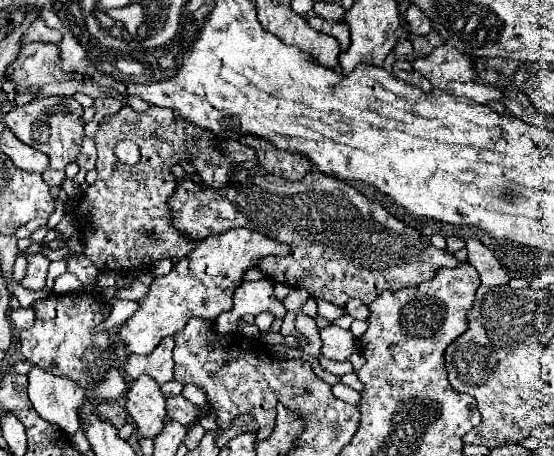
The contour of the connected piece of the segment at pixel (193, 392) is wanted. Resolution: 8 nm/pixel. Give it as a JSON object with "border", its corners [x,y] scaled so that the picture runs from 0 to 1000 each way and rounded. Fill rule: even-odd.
{"border":[[[334,844],[330,857],[327,857],[327,866],[330,866],[338,879],[348,879],[348,888],[356,888],[356,897],[359,897],[359,919],[374,910],[377,884],[374,884],[370,862],[366,862],[359,849],[352,849],[352,844]]]}

